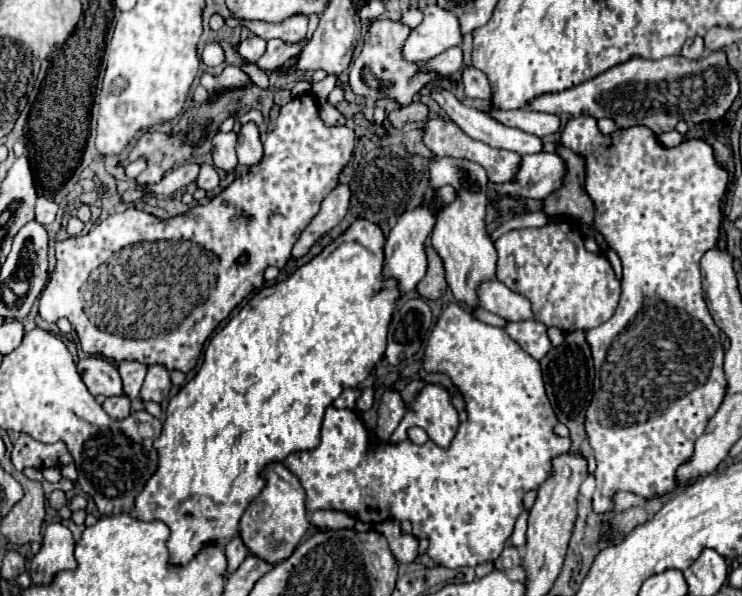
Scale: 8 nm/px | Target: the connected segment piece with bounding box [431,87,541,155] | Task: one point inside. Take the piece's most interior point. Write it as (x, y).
(478, 125)

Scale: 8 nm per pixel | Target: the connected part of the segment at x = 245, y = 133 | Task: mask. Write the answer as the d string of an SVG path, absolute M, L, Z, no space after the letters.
M253 121L245 123L237 137L237 159L241 165L255 165L263 157L259 129Z

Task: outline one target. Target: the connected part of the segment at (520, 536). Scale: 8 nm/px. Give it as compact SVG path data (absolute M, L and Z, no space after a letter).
M523 511L521 513L521 517L517 519L517 525L515 525L515 529L513 529L513 535L509 537L509 543L511 543L511 547L523 547L525 545L525 531L527 531L527 511Z

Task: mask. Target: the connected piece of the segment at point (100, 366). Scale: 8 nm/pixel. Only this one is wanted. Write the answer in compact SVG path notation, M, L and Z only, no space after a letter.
M85 357L77 363L77 373L81 375L91 395L105 395L105 397L123 395L117 367L107 359Z

